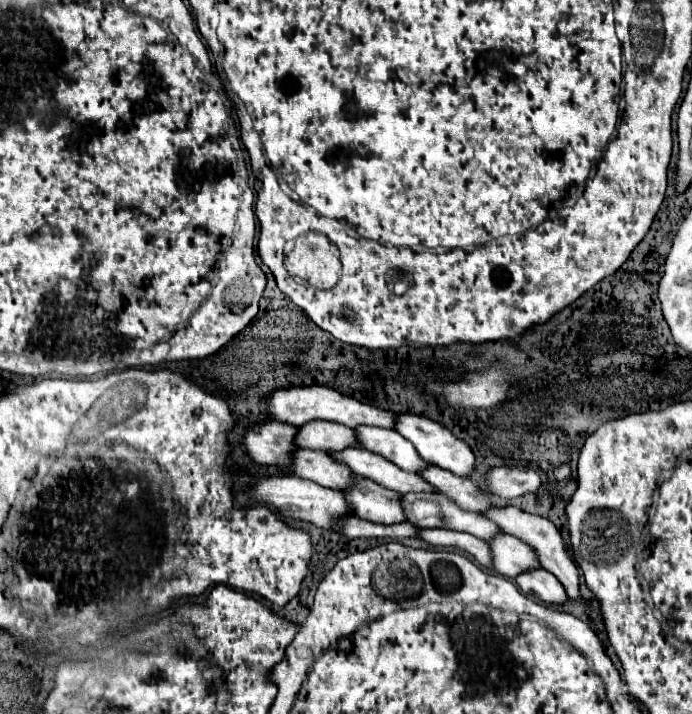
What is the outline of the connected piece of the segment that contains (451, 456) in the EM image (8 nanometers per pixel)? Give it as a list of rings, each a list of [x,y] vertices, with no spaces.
[[[397,414],[395,416],[395,430],[417,448],[417,452],[421,454],[421,458],[425,462],[431,462],[431,464],[437,464],[445,470],[451,470],[457,476],[467,476],[475,464],[475,454],[471,452],[471,448],[463,440],[455,438],[445,426],[441,426],[439,422],[435,422],[431,418],[415,416],[415,414]]]

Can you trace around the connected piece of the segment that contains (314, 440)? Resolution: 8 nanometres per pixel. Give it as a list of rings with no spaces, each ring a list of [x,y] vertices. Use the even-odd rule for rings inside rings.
[[[315,420],[297,428],[295,446],[329,452],[329,450],[343,450],[349,446],[357,446],[357,440],[355,440],[355,432],[347,426],[327,420]]]

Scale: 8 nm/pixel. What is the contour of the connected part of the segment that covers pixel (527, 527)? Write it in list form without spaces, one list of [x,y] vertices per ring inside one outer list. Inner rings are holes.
[[[505,506],[505,508],[489,508],[485,510],[485,514],[489,520],[493,520],[501,532],[505,534],[511,534],[511,536],[517,536],[519,540],[523,540],[525,544],[529,544],[535,554],[537,554],[537,560],[541,566],[545,566],[545,570],[549,570],[551,574],[557,576],[557,580],[561,580],[561,584],[565,586],[565,592],[569,598],[579,598],[579,572],[577,572],[577,566],[575,562],[571,560],[569,552],[567,552],[567,546],[559,534],[559,530],[555,528],[555,524],[543,516],[537,516],[537,514],[529,514],[529,512],[523,512],[519,510],[517,506]]]

